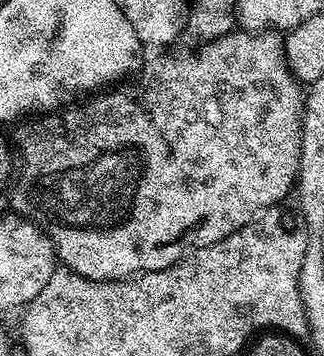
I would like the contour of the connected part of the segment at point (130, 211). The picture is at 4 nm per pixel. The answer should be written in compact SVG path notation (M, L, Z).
M233 30L215 40L205 41L191 56L162 56L159 60L148 61L146 65L143 63L142 73L141 68L137 73L138 80L126 82L131 84L123 83L118 86L123 88L115 87L113 90L91 95L87 104L75 103L70 106L75 108L67 107L57 114L43 115L39 124L26 124L19 130L16 148L20 153L20 176L22 172L22 188L26 191L26 200L30 203L31 210L58 212L64 223L71 224L74 228L83 228L82 256L68 257L64 260L65 267L86 280L124 280L131 274L155 272L181 260L188 246L195 250L220 242L220 238L228 238L228 234L240 230L267 208L281 205L282 199L289 192L291 195L298 179L298 163L302 157L304 92L286 64L283 43L283 37L274 30Z

